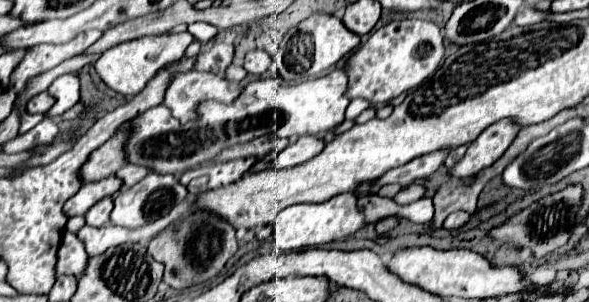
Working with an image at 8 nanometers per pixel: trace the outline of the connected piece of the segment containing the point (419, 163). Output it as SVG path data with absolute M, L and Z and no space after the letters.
M444 150L444 152L434 152L432 156L422 156L422 158L414 160L414 162L410 162L410 164L404 164L404 166L400 166L400 168L394 168L394 170L386 172L382 178L378 178L378 182L372 184L372 190L368 190L368 192L370 192L370 194L378 194L378 190L380 190L384 184L394 184L394 182L396 182L396 184L404 186L404 184L408 184L408 182L412 182L412 180L422 180L422 178L434 174L434 172L442 166L446 154L448 154L448 150Z

